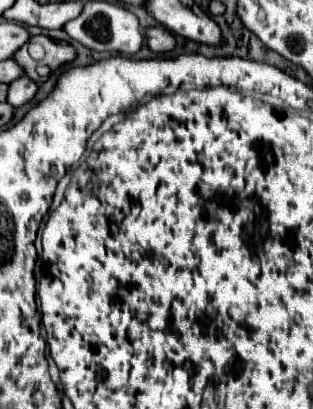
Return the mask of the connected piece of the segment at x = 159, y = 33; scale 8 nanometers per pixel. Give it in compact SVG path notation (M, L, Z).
M152 27L146 31L146 43L154 53L168 53L176 47L174 35L164 27Z

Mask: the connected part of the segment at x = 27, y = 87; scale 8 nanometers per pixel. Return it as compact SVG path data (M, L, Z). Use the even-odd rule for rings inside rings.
M20 77L20 81L10 83L8 103L14 105L14 107L20 107L20 105L32 101L34 95L38 93L38 89L40 89L40 85L36 83L36 89L34 89L34 81L30 77Z

